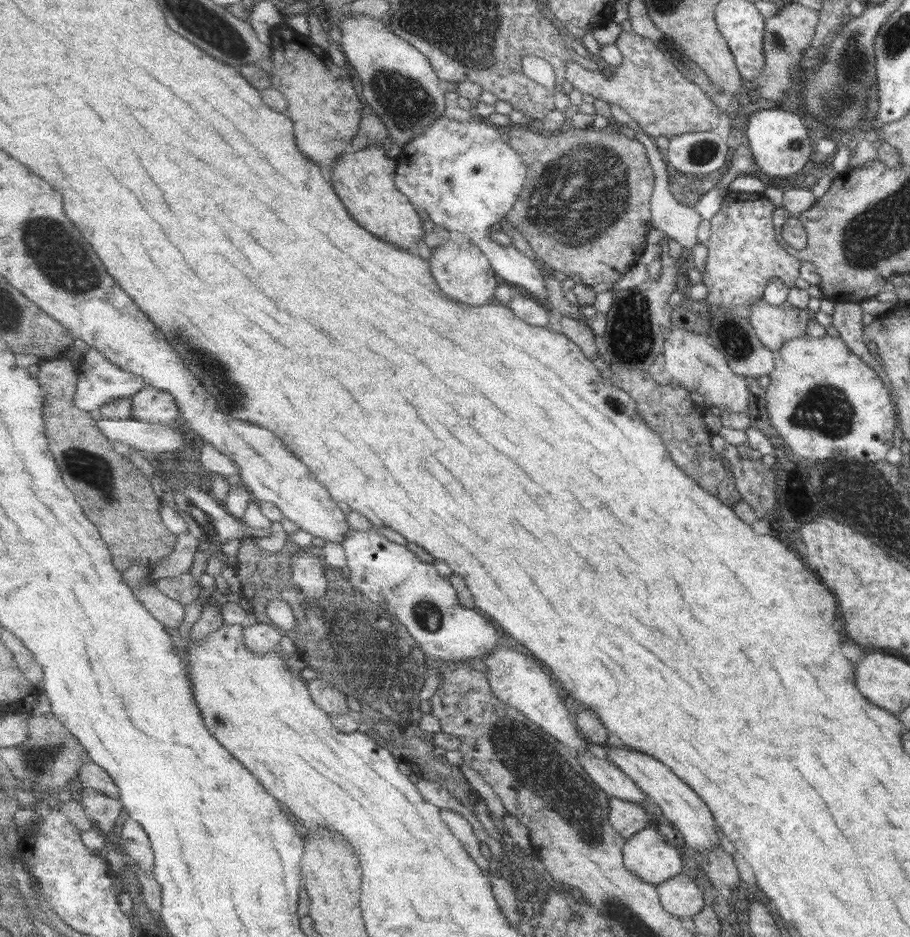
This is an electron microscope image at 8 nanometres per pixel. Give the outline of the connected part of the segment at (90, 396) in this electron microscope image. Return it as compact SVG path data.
M90 346L88 352L78 362L78 392L76 392L76 406L92 412L101 410L105 404L124 397L133 397L148 386L143 376L138 376L129 370L124 370L119 364L114 364L101 350Z

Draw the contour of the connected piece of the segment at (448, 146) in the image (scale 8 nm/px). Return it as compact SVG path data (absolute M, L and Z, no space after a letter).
M445 114L424 135L403 148L402 154L396 160L399 163L399 175L396 179L399 190L404 192L404 196L408 196L414 208L423 208L429 214L430 225L438 224L444 226L448 232L466 234L488 255L502 281L510 284L515 291L529 293L544 305L551 304L548 281L537 262L515 246L504 246L492 238L492 226L504 222L509 212L523 199L530 176L530 168L524 158L509 142L502 140L502 134L496 126L478 117L472 121L460 122Z

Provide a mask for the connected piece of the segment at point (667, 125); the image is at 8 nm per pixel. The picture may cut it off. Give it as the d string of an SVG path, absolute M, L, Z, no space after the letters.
M624 33L617 45L624 59L622 66L614 69L613 77L608 78L602 70L588 70L571 60L567 80L582 93L624 108L642 126L650 141L660 136L672 140L692 132L716 130L722 118L721 110L700 85L687 77L651 38Z

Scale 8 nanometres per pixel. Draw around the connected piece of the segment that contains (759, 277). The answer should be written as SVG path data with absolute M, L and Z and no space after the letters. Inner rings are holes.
M729 191L722 202L720 211L710 220L711 235L705 243L708 248L706 258L706 270L702 274L702 283L708 289L708 295L702 300L704 313L712 313L718 308L728 310L740 310L748 317L750 308L763 298L763 292L772 279L780 279L786 287L792 289L795 280L799 278L801 261L795 256L788 254L784 246L776 238L776 231L772 218L775 213L775 206L762 193L740 193Z

